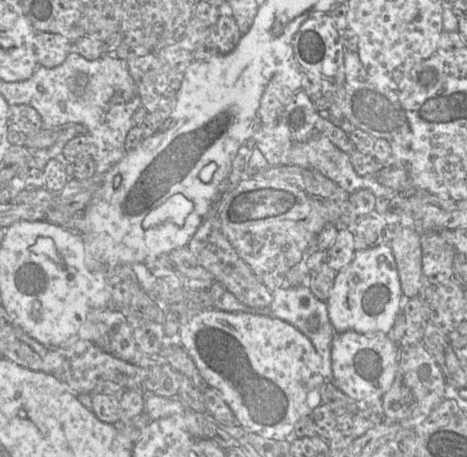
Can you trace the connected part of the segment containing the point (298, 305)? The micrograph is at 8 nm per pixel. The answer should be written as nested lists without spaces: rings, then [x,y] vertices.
[[[307,284],[279,288],[272,291],[272,296],[270,315],[292,324],[310,339],[321,358],[323,377],[333,382],[331,348],[335,331],[328,315],[327,302],[318,299]]]

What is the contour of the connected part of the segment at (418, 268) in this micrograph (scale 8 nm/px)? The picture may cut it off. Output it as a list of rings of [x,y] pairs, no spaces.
[[[406,226],[395,228],[395,237],[391,240],[402,292],[413,298],[418,296],[422,286],[422,248],[421,235],[414,229]]]

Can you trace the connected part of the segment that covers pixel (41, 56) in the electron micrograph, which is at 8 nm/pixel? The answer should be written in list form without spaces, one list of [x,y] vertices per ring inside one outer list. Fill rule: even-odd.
[[[38,32],[35,54],[38,66],[53,68],[60,65],[72,49],[72,43],[59,34]]]

